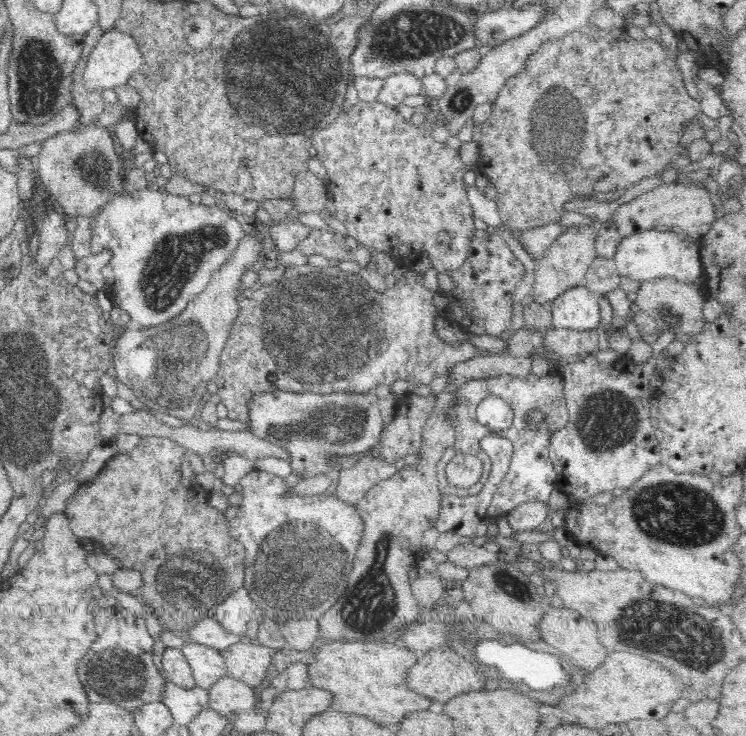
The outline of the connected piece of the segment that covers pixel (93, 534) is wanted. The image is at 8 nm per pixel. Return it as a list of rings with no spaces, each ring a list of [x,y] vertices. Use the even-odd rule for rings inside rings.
[[[142,436],[139,444],[131,451],[125,454],[116,454],[107,462],[104,470],[99,474],[99,478],[88,482],[81,481],[81,486],[72,495],[65,504],[65,515],[69,520],[71,531],[78,537],[84,539],[92,539],[99,542],[106,553],[110,554],[152,554],[152,570],[144,568],[142,562],[134,562],[134,568],[142,572],[142,596],[146,604],[150,604],[149,608],[153,608],[153,614],[158,616],[174,616],[174,620],[182,620],[182,628],[190,628],[190,624],[195,621],[202,620],[205,617],[214,617],[215,608],[218,604],[222,604],[230,593],[235,589],[244,588],[244,564],[246,549],[242,543],[234,540],[229,533],[229,522],[224,517],[224,512],[220,511],[208,504],[208,491],[204,490],[199,484],[192,487],[184,487],[180,483],[182,479],[181,464],[186,455],[186,450],[179,444],[165,436]]]

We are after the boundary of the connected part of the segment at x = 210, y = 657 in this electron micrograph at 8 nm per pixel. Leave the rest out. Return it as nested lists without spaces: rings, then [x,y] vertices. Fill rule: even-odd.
[[[190,640],[180,650],[191,667],[197,687],[208,690],[227,676],[222,652]]]

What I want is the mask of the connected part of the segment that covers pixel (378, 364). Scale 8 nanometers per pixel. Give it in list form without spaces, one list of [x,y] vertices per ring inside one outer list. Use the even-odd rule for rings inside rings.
[[[309,263],[294,267],[294,286],[260,286],[259,289],[242,289],[240,294],[238,294],[238,305],[240,305],[239,316],[230,334],[228,334],[228,340],[226,340],[226,344],[220,353],[218,377],[216,378],[218,395],[220,395],[221,403],[227,409],[227,417],[232,420],[248,423],[248,420],[250,420],[247,410],[248,402],[252,400],[252,396],[260,392],[268,392],[272,389],[289,390],[291,393],[370,393],[373,392],[377,385],[392,385],[398,378],[407,380],[413,386],[430,384],[432,378],[440,376],[448,366],[452,366],[452,364],[456,364],[457,362],[466,362],[466,360],[470,360],[470,358],[475,356],[484,355],[478,347],[474,347],[470,342],[460,341],[457,345],[452,345],[452,343],[446,343],[446,341],[440,339],[440,335],[436,333],[436,322],[437,317],[441,313],[438,312],[436,306],[432,303],[433,294],[432,291],[424,287],[422,274],[417,273],[413,269],[409,269],[400,279],[396,279],[396,283],[391,287],[387,287],[384,292],[378,292],[374,288],[368,287],[358,274],[341,271],[336,267],[330,267],[323,272],[317,272],[314,271]]]

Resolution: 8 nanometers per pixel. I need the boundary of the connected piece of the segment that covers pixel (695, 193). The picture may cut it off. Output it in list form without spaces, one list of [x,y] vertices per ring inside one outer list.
[[[682,181],[660,185],[642,195],[629,194],[629,198],[630,201],[620,205],[613,215],[617,230],[624,237],[630,237],[653,228],[662,228],[662,230],[672,228],[689,239],[699,241],[703,235],[709,232],[716,220],[714,198],[710,197],[708,192],[702,188],[688,186]]]

